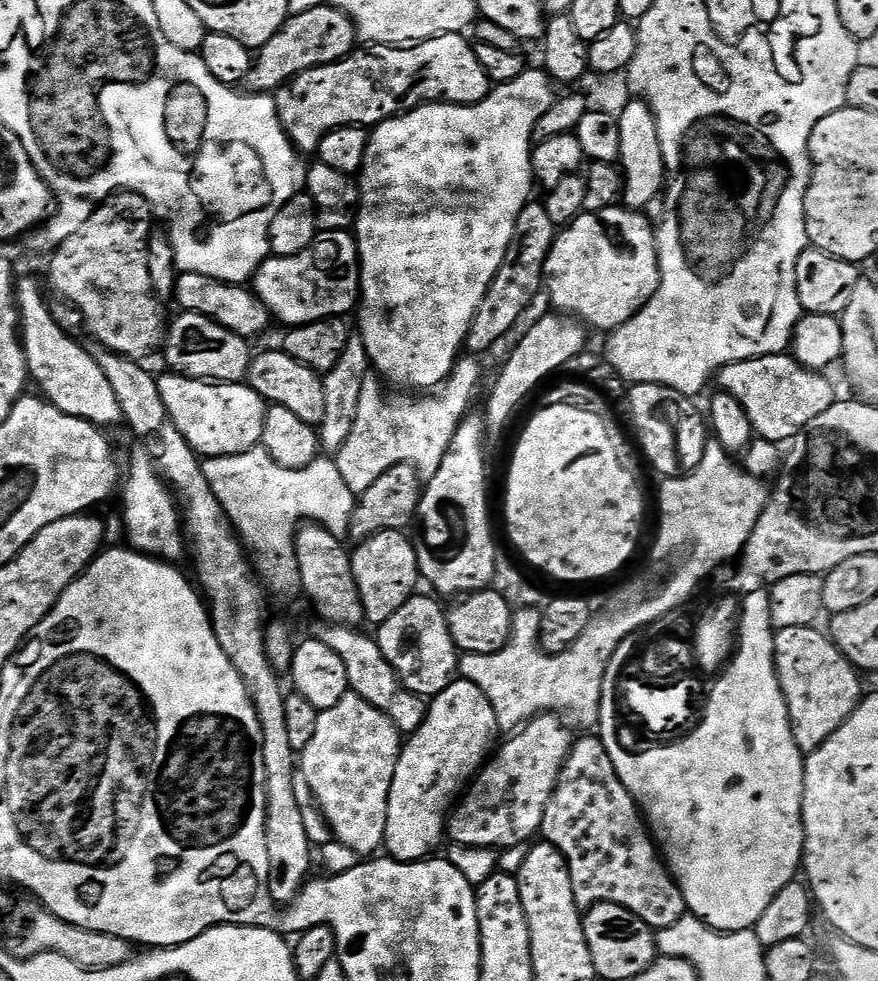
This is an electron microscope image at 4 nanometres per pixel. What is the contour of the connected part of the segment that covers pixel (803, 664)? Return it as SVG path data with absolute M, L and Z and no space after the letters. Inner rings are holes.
M782 628L775 633L775 637L776 677L786 698L794 742L800 747L801 752L807 754L821 748L830 738L830 734L837 732L848 721L850 714L854 714L862 699L859 680L861 677L831 639L827 635L819 636L812 628Z

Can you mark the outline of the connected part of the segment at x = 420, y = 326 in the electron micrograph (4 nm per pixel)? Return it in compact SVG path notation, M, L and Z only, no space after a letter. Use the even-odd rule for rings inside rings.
M526 70L514 82L495 85L488 97L477 104L423 104L403 116L392 116L371 129L364 166L358 176L359 201L354 217L356 249L360 251L361 297L358 301L358 335L364 340L369 365L375 370L377 368L381 372L379 375L385 381L388 379L394 387L436 390L455 368L482 298L486 298L486 290L492 285L492 279L498 274L506 258L506 250L512 241L518 214L522 214L524 205L529 203L531 197L528 195L531 194L532 188L534 189L532 149L536 123L540 121L542 114L546 114L546 110L550 110L554 99L552 88L554 89L554 81L547 72Z

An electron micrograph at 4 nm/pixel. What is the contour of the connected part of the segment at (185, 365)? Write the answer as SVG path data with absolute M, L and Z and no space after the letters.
M184 312L173 324L171 321L162 353L164 352L169 366L172 367L169 369L175 375L217 384L238 384L247 377L248 367L254 359L254 352L248 349L248 344L249 341L245 337L218 326L210 318Z

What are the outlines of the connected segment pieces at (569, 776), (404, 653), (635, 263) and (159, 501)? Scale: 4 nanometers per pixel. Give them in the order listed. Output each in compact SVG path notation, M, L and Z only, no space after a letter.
M592 734L581 736L584 737L573 743L572 753L560 772L560 781L552 792L550 802L546 802L546 814L542 814L539 835L562 854L570 874L574 898L581 909L587 910L598 903L616 903L637 915L653 930L674 926L674 922L686 915L682 890L668 872L668 865L656 847L636 799L618 778L603 739L595 740Z
M413 594L410 599L398 606L390 618L386 618L384 623L375 629L374 639L377 646L382 650L382 654L388 660L396 660L400 664L400 672L404 672L404 680L412 684L412 693L425 698L436 696L446 686L450 686L452 681L458 676L458 649L455 640L452 639L452 631L448 628L448 617L445 609L440 606L437 599L431 600L428 596Z
M613 206L601 212L581 212L552 243L552 249L544 263L543 287L557 313L575 318L589 329L615 330L622 327L643 308L644 303L655 292L660 291L660 259L656 253L656 233L647 215L643 211L629 210L623 206Z
M137 454L137 456L133 458L132 465L130 465L129 468L126 468L126 479L123 481L122 484L122 492L123 488L124 488L124 528L126 531L128 531L128 540L129 540L129 542L127 541L127 543L131 545L131 547L135 549L135 551L146 556L159 558L161 561L164 562L176 562L176 559L178 559L180 555L182 554L185 555L186 541L184 538L184 533L182 531L182 517L180 514L179 507L172 493L168 491L164 481L161 480L159 476L157 476L156 471L154 470L154 466L150 461L148 461L147 456L143 454Z

